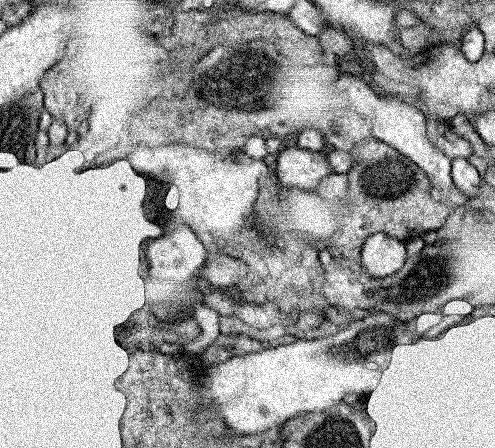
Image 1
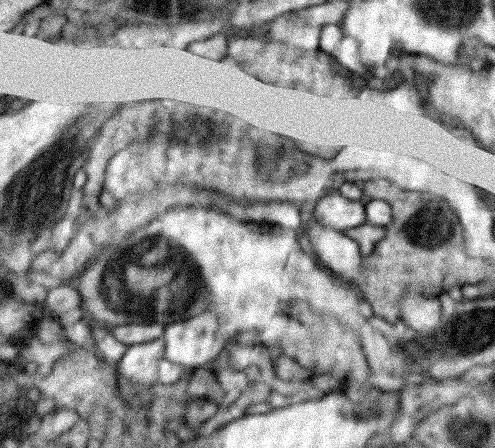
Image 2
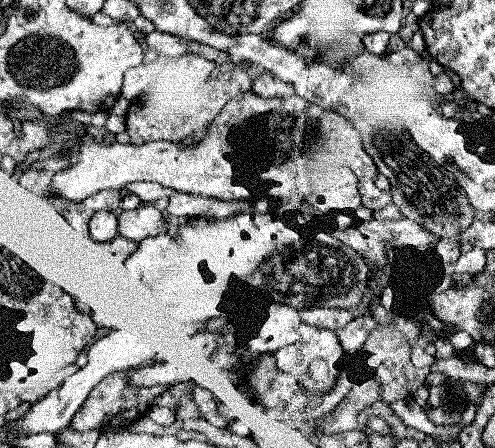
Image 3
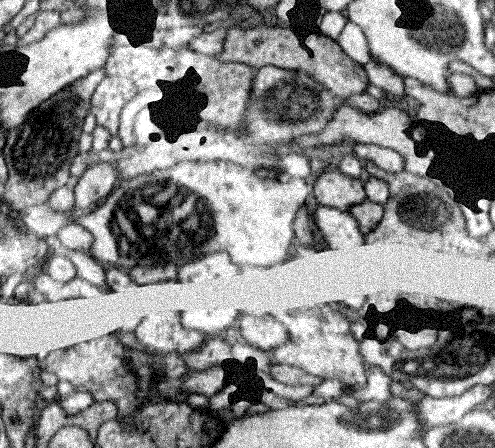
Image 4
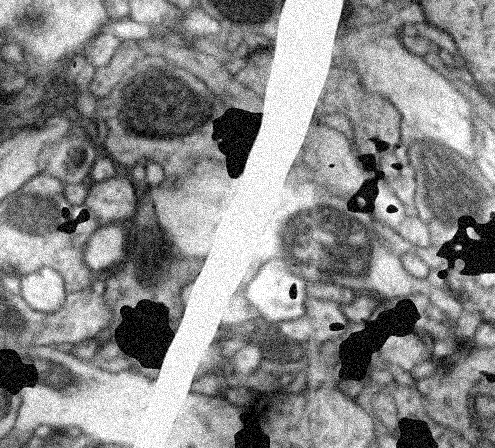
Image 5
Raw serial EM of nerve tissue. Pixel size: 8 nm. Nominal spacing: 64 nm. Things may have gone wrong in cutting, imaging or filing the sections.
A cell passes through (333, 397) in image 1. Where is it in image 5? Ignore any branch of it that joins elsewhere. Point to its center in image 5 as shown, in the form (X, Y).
(193, 433)

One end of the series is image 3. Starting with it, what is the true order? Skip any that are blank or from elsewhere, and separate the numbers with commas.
3, 2, 4, 1, 5

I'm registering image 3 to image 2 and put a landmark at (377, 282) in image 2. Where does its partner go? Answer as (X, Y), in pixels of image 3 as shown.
(73, 335)

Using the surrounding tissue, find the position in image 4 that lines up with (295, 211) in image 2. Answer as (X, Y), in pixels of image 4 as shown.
(305, 157)

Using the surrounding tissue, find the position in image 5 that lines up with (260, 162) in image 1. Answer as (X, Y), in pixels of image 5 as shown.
(151, 189)

